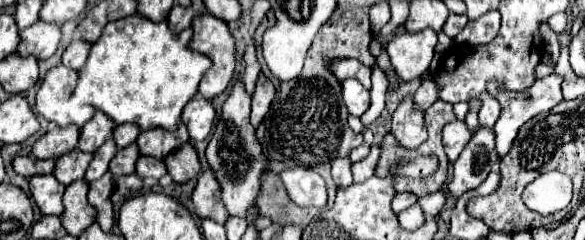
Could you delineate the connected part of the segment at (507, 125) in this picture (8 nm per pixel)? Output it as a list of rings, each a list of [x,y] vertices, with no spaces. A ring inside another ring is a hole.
[[[551,73],[543,79],[537,79],[533,87],[529,87],[527,91],[521,91],[521,93],[509,93],[509,91],[497,91],[499,95],[499,103],[501,103],[501,115],[493,127],[493,133],[495,133],[495,153],[499,159],[503,159],[509,151],[511,151],[511,145],[517,137],[517,131],[523,123],[527,123],[531,117],[543,113],[543,111],[549,111],[553,109],[557,103],[561,103],[561,77]]]

